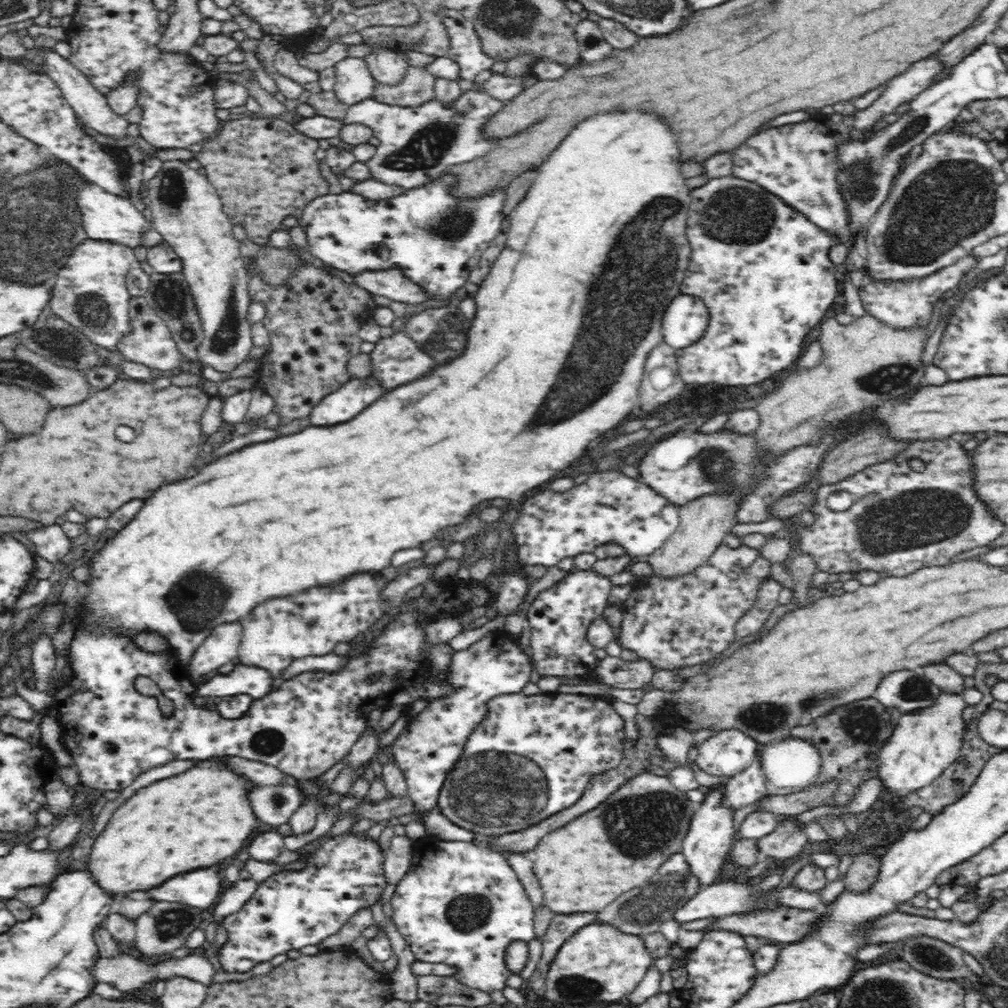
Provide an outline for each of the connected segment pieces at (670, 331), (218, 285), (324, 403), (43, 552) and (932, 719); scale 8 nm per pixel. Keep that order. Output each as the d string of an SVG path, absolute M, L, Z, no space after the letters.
M678 294L664 314L663 341L673 349L684 349L700 341L708 325L705 302L690 294Z
M182 160L162 161L156 175L148 180L146 186L152 211L152 229L163 237L163 241L174 249L182 262L184 279L189 284L197 312L201 318L205 340L200 344L197 354L198 363L208 365L220 372L234 370L240 362L247 360L253 347L251 325L247 320L247 312L251 298L248 295L248 280L251 274L245 268L240 255L240 242L232 234L233 225L224 213L221 195L208 182L204 175L188 167Z
M373 375L352 377L336 392L327 394L309 414L312 426L334 426L352 420L364 406L370 406L386 390Z
M52 524L25 534L34 544L34 554L54 563L70 552L70 538L60 525Z
M943 691L932 706L902 714L892 736L878 754L878 778L886 792L906 796L924 788L959 758L967 726L963 720L963 710L968 706L964 696L964 693Z

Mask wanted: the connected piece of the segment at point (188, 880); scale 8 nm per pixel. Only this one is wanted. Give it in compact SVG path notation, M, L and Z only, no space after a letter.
M202 868L188 874L180 874L160 886L160 890L152 890L148 894L156 902L176 902L197 909L205 909L214 904L220 892L220 876L216 868Z

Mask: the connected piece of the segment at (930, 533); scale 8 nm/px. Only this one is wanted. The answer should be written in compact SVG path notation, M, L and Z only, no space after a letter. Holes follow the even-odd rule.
M956 440L912 442L906 450L892 454L892 458L872 464L836 485L820 486L813 495L814 504L806 508L806 512L813 514L813 522L810 525L800 522L789 528L795 535L795 539L791 540L792 554L812 555L815 570L838 575L850 573L855 576L862 570L886 570L889 575L903 577L924 567L946 566L956 554L986 546L1006 531L1004 523L998 521L976 497L972 486L972 466L968 454ZM910 458L926 462L926 469L923 472L912 471L908 467ZM838 490L846 490L854 498L851 506L842 512L834 512L826 506L826 497Z

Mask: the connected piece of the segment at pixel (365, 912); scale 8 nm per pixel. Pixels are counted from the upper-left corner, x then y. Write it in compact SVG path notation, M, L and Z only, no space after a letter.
M366 906L366 908L362 908L352 914L352 917L348 918L348 922L336 934L332 934L332 937L324 938L324 941L320 942L320 948L323 950L346 950L362 934L364 928L374 924L372 908Z

